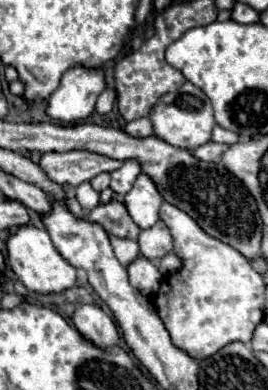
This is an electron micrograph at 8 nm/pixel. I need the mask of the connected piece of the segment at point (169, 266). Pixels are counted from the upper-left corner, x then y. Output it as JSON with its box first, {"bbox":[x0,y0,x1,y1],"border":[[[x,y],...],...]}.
{"bbox":[157,254,181,276],"border":[[[167,254],[165,258],[159,260],[157,266],[159,266],[159,270],[161,270],[163,276],[169,276],[169,274],[173,274],[181,266],[181,260],[175,254]]]}

